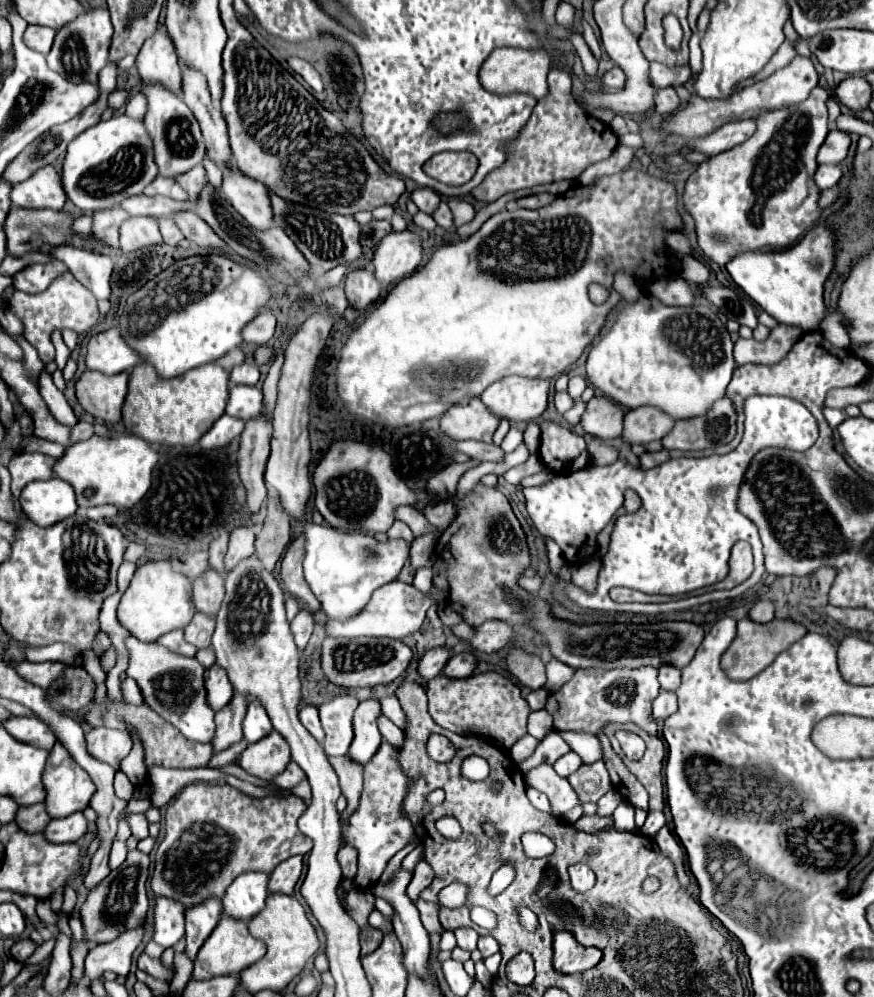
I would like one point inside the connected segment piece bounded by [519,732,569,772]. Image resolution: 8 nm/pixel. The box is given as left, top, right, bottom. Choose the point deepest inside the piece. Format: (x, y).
(552, 747)

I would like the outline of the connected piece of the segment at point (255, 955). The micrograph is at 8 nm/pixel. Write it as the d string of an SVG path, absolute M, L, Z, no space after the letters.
M223 916L221 922L217 924L217 928L211 932L211 936L201 946L201 950L195 958L193 976L199 980L207 980L207 978L225 976L225 974L239 974L241 970L245 970L247 966L251 966L253 962L263 958L265 952L267 952L265 944L261 940L255 940L241 920L233 920L229 916Z

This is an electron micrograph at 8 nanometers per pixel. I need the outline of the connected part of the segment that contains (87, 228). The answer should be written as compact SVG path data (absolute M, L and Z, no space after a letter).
M81 216L73 223L73 229L80 235L89 235L92 228L92 216Z

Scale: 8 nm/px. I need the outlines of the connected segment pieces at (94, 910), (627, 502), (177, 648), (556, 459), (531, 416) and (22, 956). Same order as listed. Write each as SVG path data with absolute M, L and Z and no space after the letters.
M131 850L127 854L127 860L115 868L101 884L97 890L89 892L85 904L81 906L81 920L85 926L85 938L95 942L95 944L103 944L109 940L115 940L121 932L125 932L125 928L135 928L137 924L143 922L147 910L149 910L149 900L147 900L147 892L145 892L145 882L149 878L149 856L139 852L139 850Z
M628 489L625 492L625 499L623 502L623 506L615 512L615 516L621 516L621 514L629 514L629 512L635 512L637 508L641 506L641 500L639 500L639 496L633 490Z
M171 630L165 636L161 636L157 642L163 644L165 648L177 652L177 654L183 654L183 656L195 656L195 652L197 652L197 648L193 644L185 642L183 630Z
M543 422L539 454L549 470L565 474L581 470L581 454L587 454L587 444L581 436L569 432L569 428Z
M507 376L493 382L479 398L487 410L501 420L527 424L545 412L547 394L549 380Z
M19 940L19 942L15 942L15 944L11 946L9 952L11 952L13 960L25 962L25 960L35 952L35 942L31 942L31 940Z

